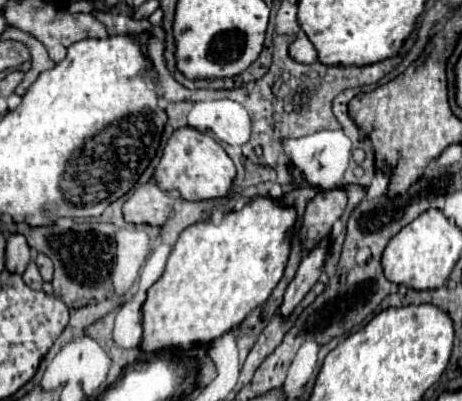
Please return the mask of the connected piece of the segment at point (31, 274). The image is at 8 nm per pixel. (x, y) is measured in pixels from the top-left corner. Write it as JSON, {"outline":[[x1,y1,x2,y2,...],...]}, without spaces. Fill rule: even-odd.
{"outline":[[30,261,30,265,28,265,28,269,26,269,26,273,22,275,22,279,24,279,24,283,30,287,30,289,34,289,34,291,42,291,42,277,40,277,40,271,38,271,38,267,34,265,34,261]]}

